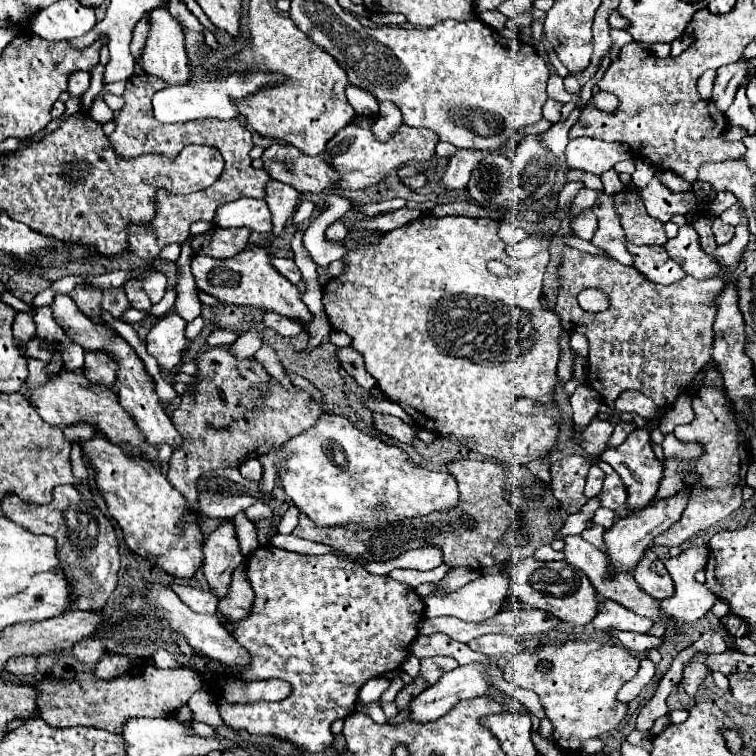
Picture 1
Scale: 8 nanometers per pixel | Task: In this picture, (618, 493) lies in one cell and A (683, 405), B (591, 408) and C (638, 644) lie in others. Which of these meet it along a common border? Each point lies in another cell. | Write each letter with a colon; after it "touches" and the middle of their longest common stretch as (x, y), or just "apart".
A: apart
B: apart
C: apart

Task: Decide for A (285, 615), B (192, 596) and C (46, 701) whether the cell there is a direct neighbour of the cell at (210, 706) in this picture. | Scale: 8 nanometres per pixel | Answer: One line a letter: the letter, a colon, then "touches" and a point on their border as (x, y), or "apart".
A: touches (217, 703)
B: apart
C: touches (194, 694)

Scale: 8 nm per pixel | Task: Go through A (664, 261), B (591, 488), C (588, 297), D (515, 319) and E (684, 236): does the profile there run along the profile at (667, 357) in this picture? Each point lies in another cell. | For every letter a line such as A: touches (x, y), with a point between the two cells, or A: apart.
A: touches (655, 281)
B: apart
C: touches (589, 311)
D: touches (559, 320)
E: touches (700, 279)

